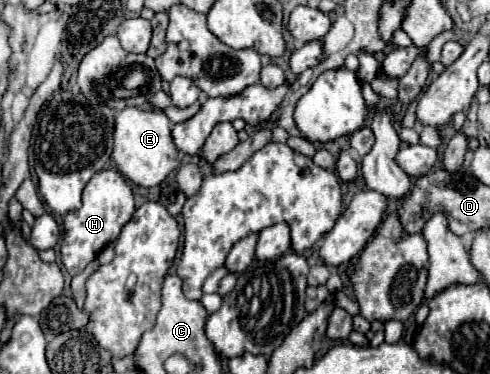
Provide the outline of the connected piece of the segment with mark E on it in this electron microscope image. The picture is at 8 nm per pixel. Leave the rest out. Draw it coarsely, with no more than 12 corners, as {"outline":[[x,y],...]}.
{"outline":[[120,110],[112,160],[130,182],[158,186],[180,166],[162,110]]}

